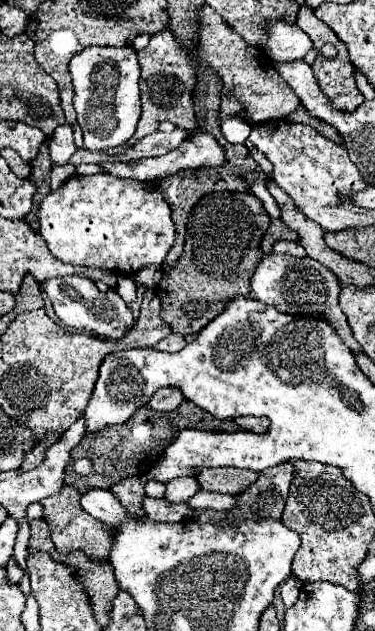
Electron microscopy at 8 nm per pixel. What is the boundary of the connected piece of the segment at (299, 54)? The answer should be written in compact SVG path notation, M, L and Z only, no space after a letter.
M283 19L273 21L273 23L265 23L263 29L267 35L263 49L277 63L299 61L313 49L307 33L303 33L297 25L291 25Z

